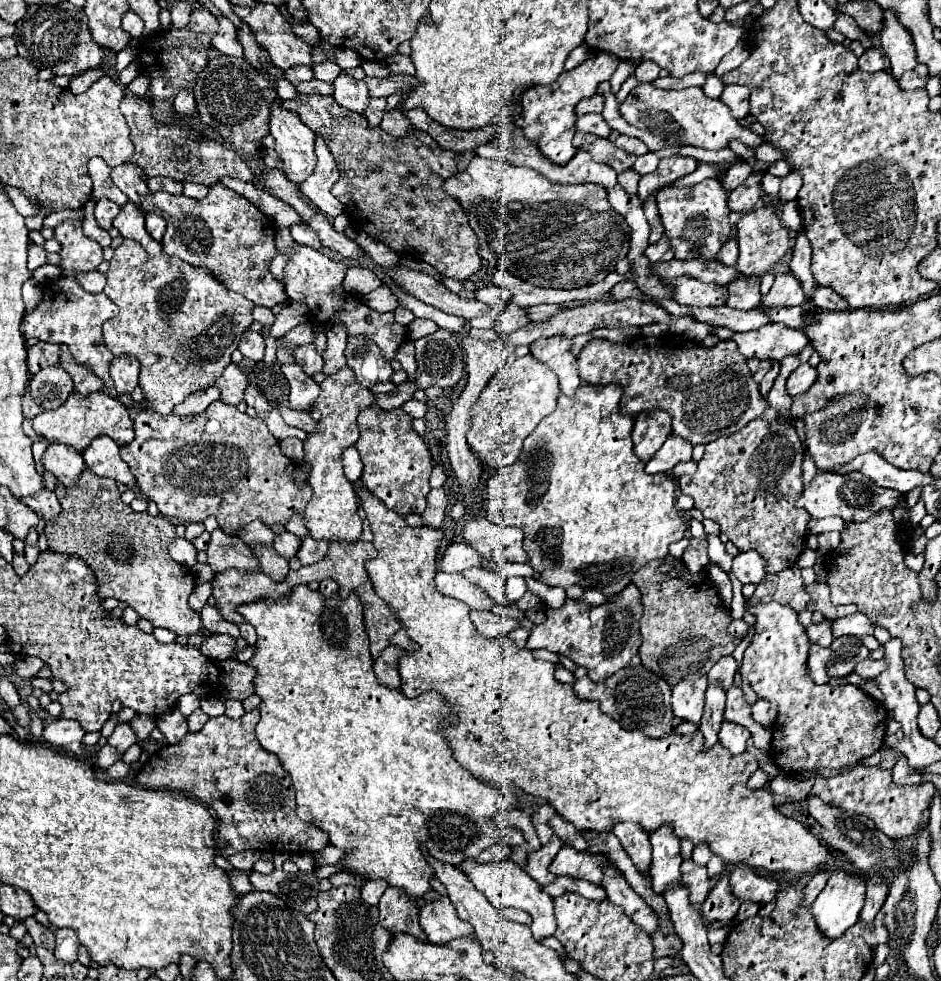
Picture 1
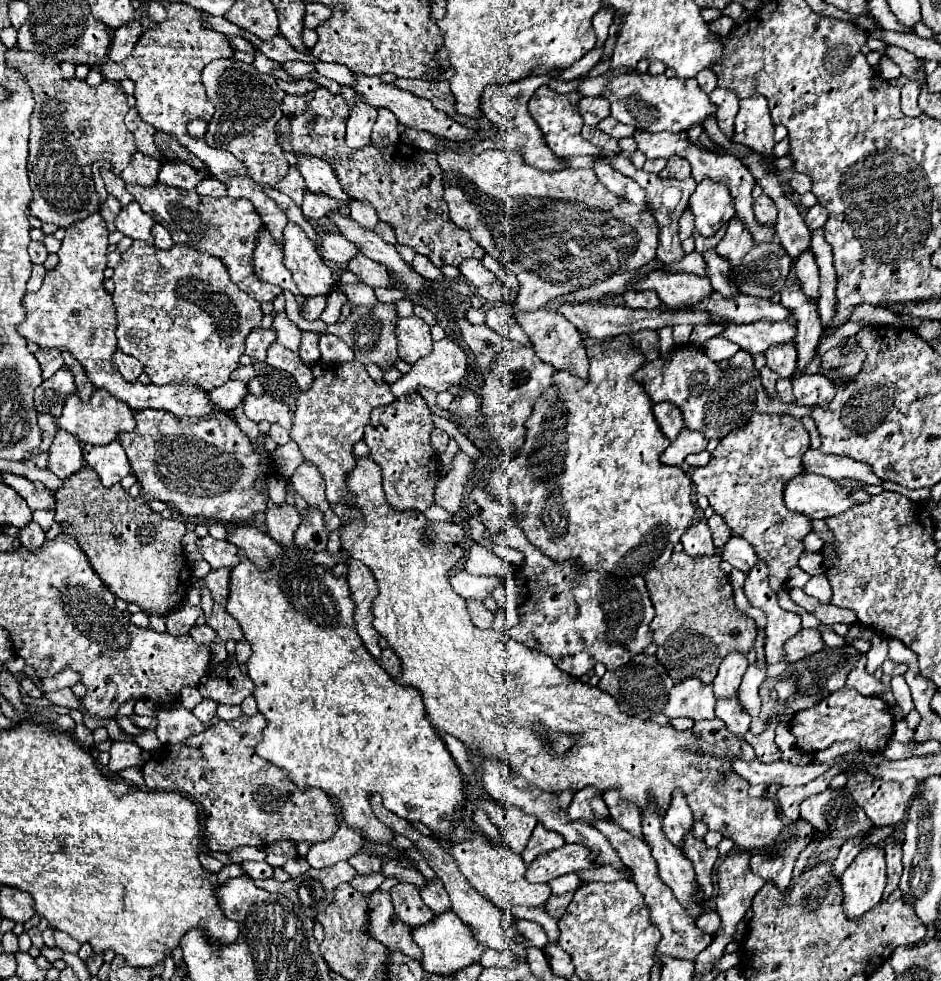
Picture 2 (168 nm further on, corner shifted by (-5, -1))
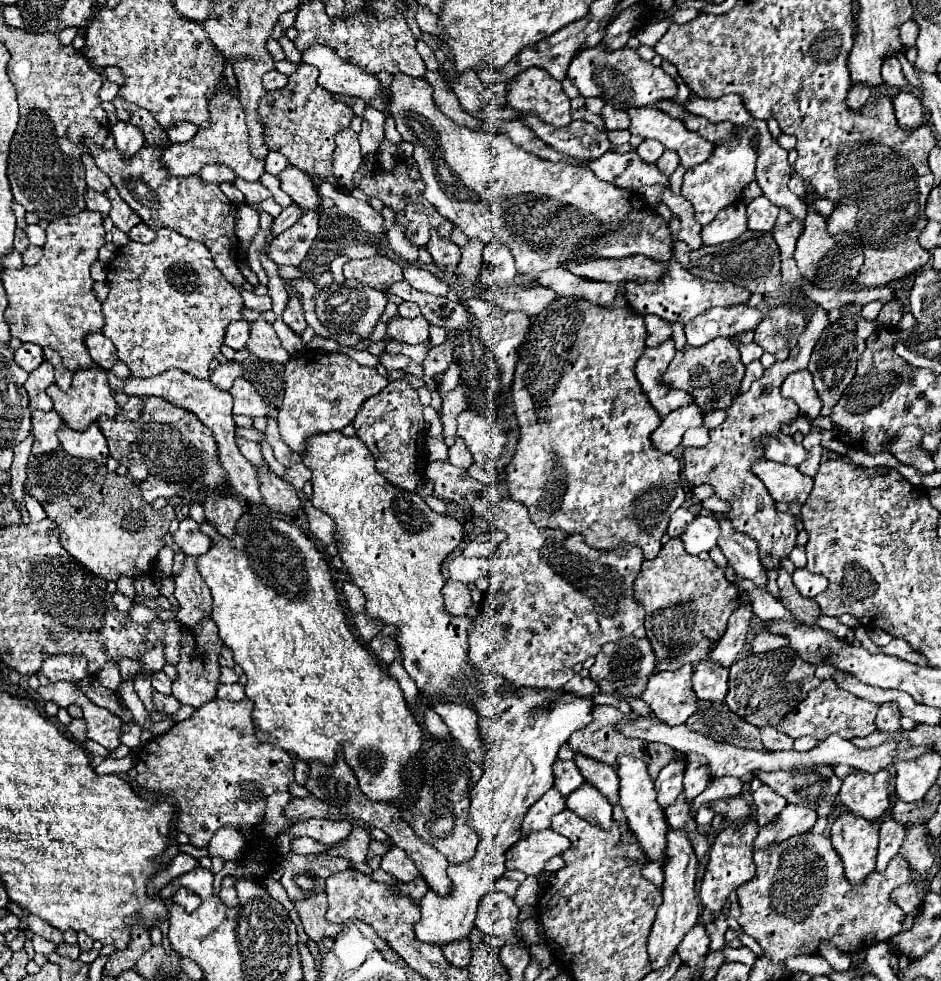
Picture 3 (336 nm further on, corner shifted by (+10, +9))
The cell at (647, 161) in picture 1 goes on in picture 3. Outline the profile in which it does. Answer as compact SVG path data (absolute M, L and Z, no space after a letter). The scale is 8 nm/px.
M645 139L635 151L637 151L637 155L639 155L645 163L655 163L665 149L663 149L661 143L657 143L657 141L653 141L653 139Z

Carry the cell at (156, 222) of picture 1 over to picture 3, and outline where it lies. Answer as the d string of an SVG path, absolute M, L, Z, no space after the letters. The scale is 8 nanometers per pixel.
M139 223L135 225L131 231L129 231L129 239L131 241L139 241L139 243L149 243L149 241L155 241L155 231L149 229L145 223Z

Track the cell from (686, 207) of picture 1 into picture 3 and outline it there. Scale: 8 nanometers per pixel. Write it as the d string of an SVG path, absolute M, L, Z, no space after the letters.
M735 129L739 139L735 143L727 143L727 145L719 145L715 147L715 151L709 155L707 161L689 167L685 171L683 177L683 189L681 195L693 205L695 209L695 221L701 225L707 225L715 219L719 209L729 207L731 203L735 203L741 197L741 191L747 183L755 181L755 147L751 143L753 139L753 129Z

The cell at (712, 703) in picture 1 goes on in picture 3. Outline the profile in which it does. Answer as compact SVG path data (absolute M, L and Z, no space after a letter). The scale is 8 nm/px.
M741 601L741 605L735 609L735 613L729 619L729 627L725 635L717 641L715 649L711 649L709 653L709 659L713 663L729 669L729 665L737 661L737 655L743 651L747 641L747 627L749 627L751 613L753 613L751 607L747 607L747 603Z

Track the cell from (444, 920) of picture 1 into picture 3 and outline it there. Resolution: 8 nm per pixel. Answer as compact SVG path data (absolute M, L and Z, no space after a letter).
M391 847L381 861L381 869L387 871L389 875L393 875L397 881L415 881L419 877L417 867L413 865L413 861L405 855L403 849L399 847Z

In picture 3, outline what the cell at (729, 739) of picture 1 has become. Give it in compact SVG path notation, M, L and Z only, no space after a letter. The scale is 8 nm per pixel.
M703 659L693 671L693 691L701 701L723 701L727 695L729 669Z

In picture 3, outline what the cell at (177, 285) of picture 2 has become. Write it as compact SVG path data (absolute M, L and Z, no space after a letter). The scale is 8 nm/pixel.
M161 229L153 243L135 243L117 249L117 257L109 263L107 273L109 295L103 303L103 335L117 347L117 357L131 369L133 377L153 377L171 367L183 369L199 379L209 377L209 363L219 353L227 325L233 319L243 319L243 297L217 269L209 249L201 243L185 239L177 231Z

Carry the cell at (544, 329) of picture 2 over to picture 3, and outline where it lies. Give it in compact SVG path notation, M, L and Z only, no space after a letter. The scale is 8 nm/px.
M491 241L485 245L483 251L483 273L481 273L481 285L483 287L509 287L509 277L515 277L515 263L513 255L505 245L499 241Z

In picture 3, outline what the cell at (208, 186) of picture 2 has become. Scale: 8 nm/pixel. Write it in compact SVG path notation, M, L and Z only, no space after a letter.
M205 165L197 175L205 183L225 183L225 181L233 183L235 179L235 173L225 165Z

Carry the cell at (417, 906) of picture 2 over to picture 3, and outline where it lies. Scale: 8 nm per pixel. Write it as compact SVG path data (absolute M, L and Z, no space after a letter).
M419 877L415 881L411 881L411 883L393 883L393 885L389 885L389 889L393 889L393 893L397 893L397 895L411 897L413 903L419 905L419 901L423 899L423 895L429 891L429 885L425 883L423 877Z

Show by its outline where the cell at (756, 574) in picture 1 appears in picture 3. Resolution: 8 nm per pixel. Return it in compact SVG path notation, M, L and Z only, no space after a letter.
M699 515L685 529L681 541L685 543L687 553L699 555L701 551L711 551L713 547L717 547L717 537L719 537L719 521Z

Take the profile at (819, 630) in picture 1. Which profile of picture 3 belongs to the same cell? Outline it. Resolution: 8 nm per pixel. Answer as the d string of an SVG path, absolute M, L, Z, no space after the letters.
M761 631L753 637L753 653L767 653L773 649L781 649L789 645L789 637L779 637L779 633Z

